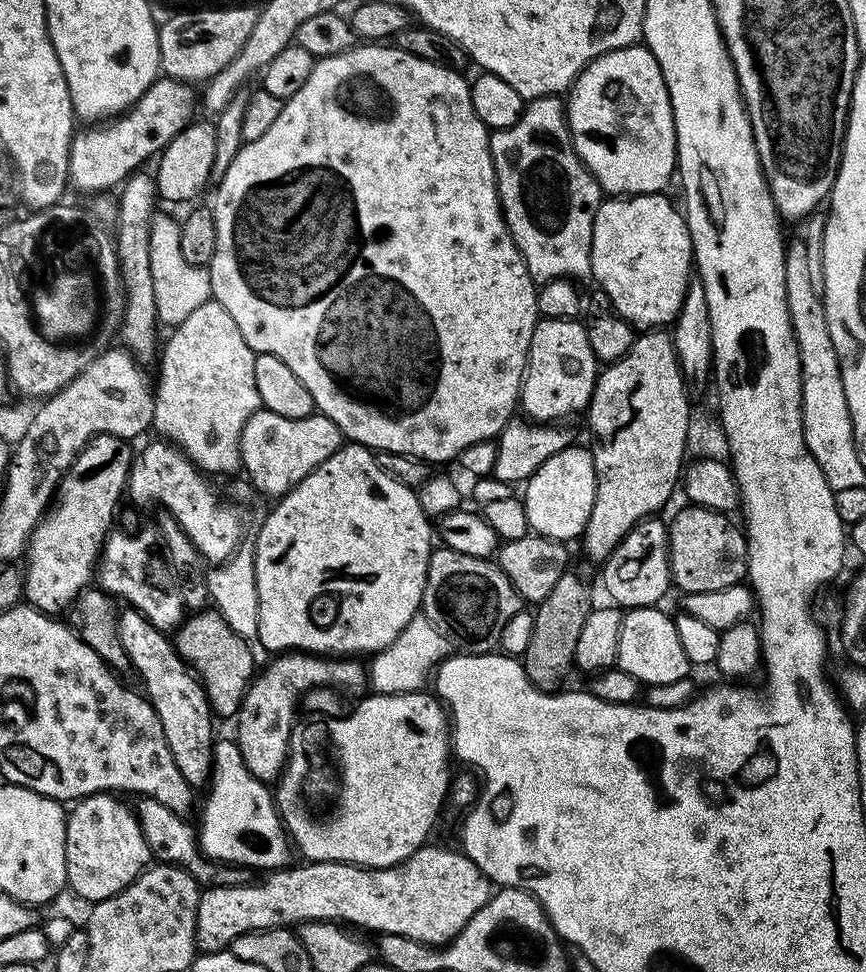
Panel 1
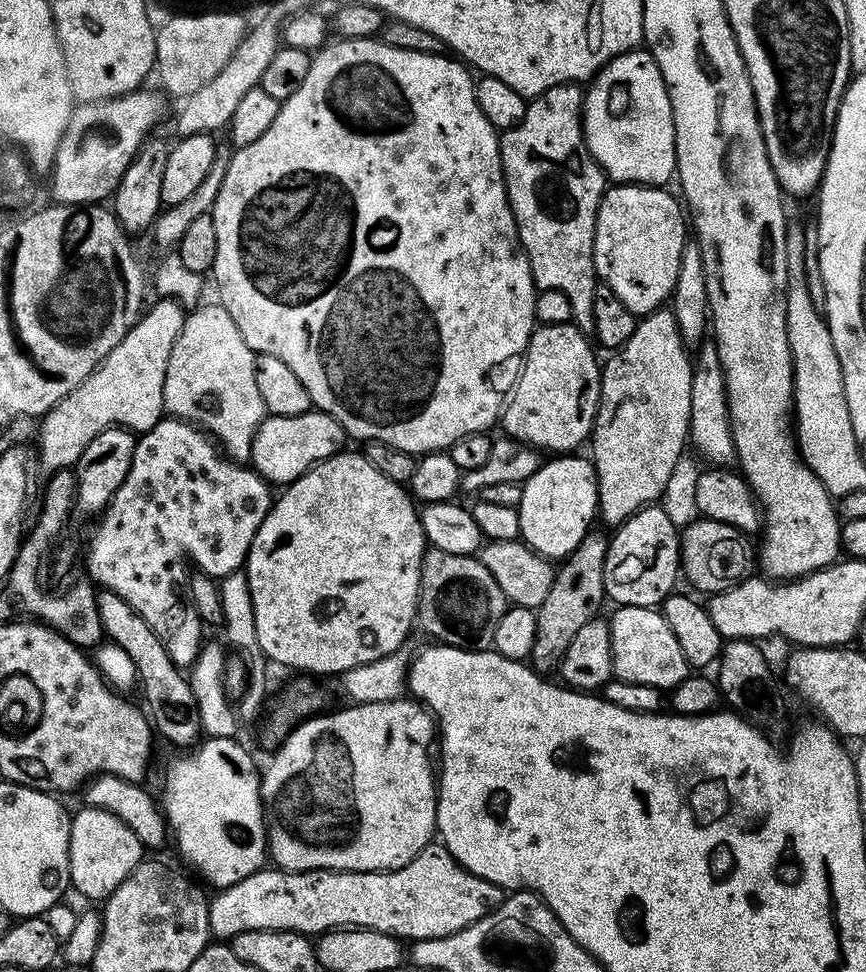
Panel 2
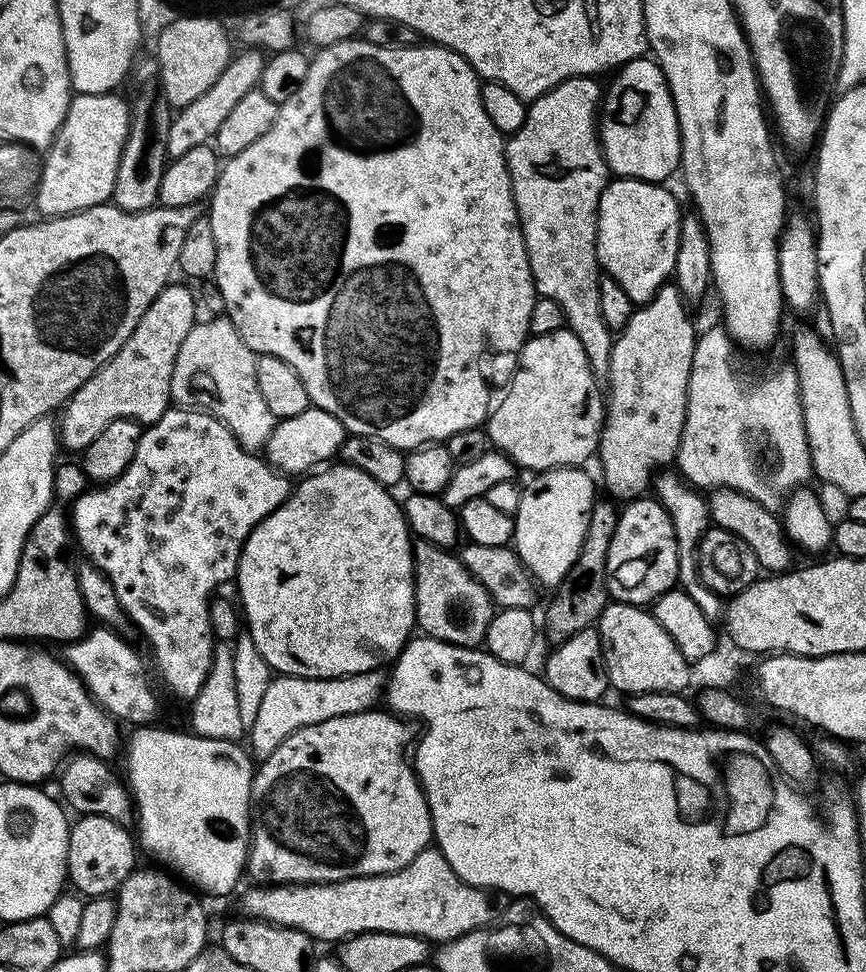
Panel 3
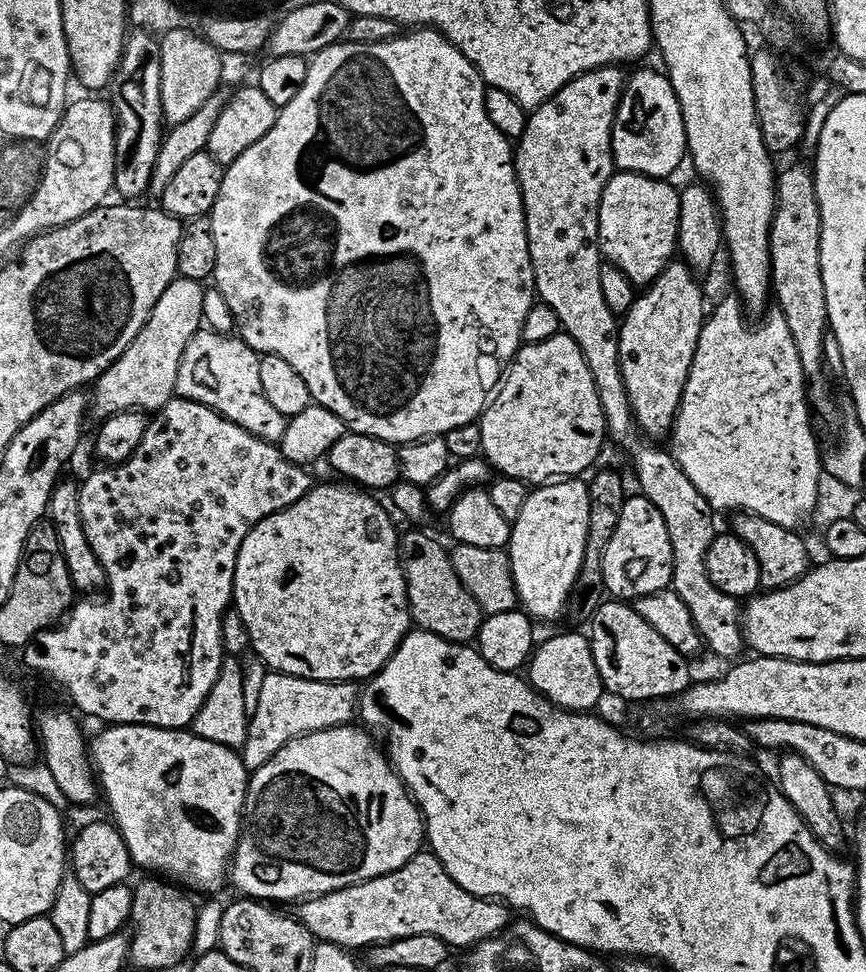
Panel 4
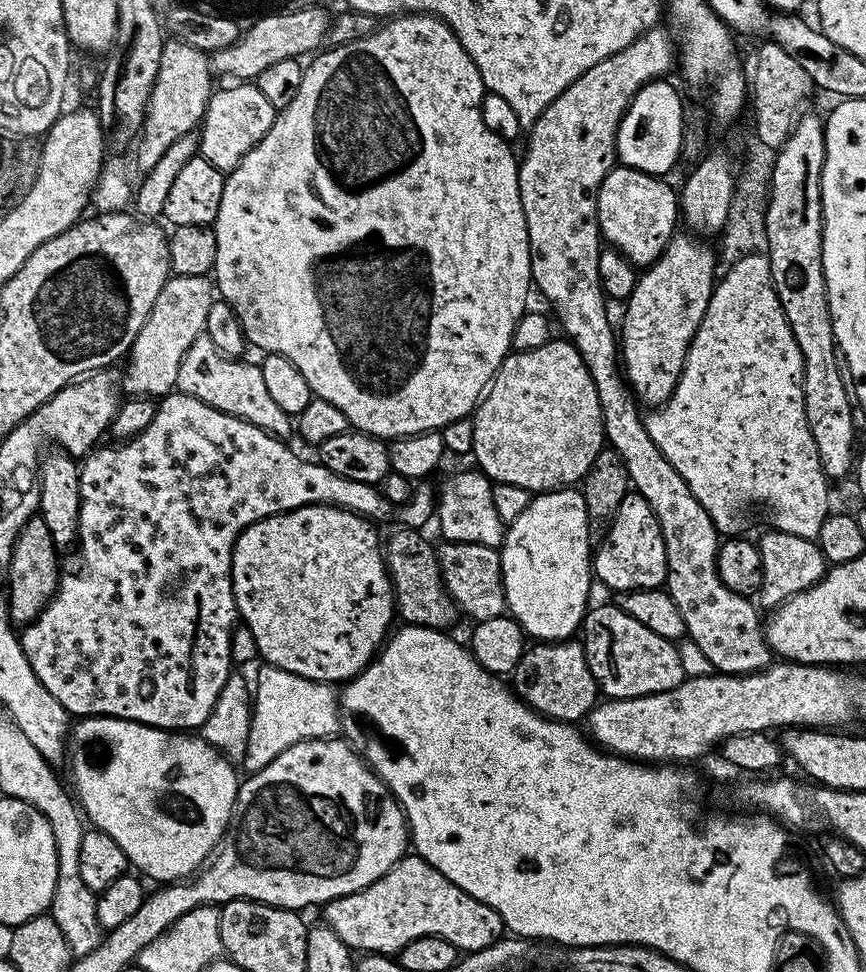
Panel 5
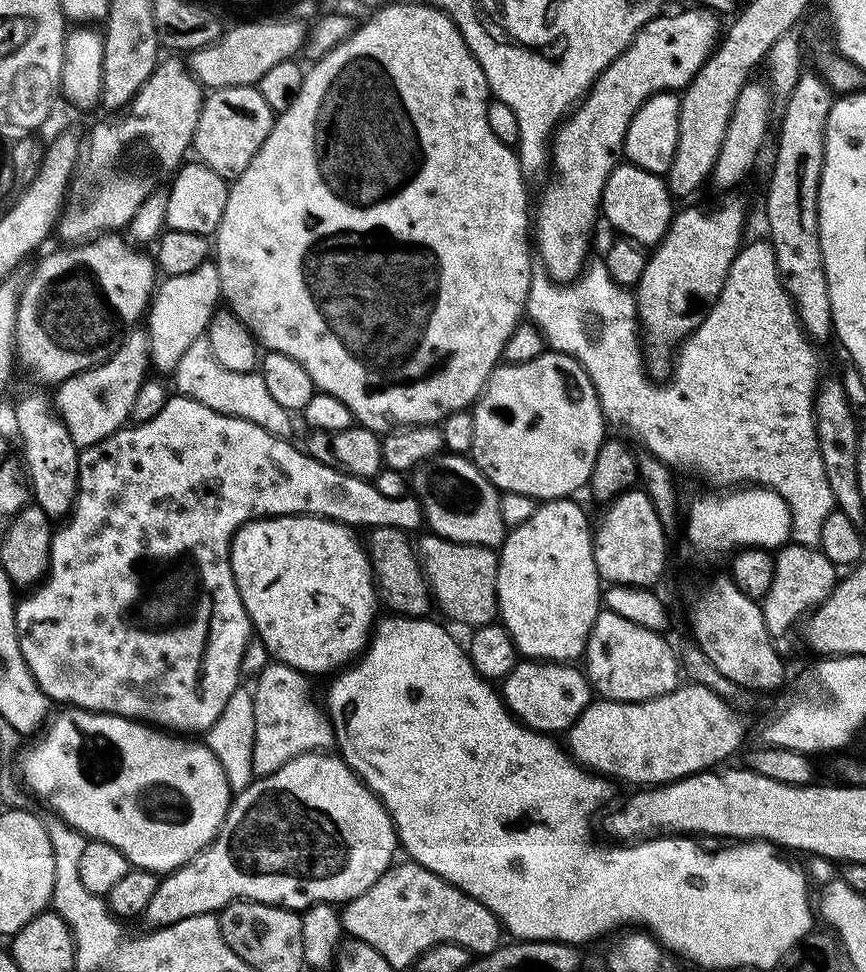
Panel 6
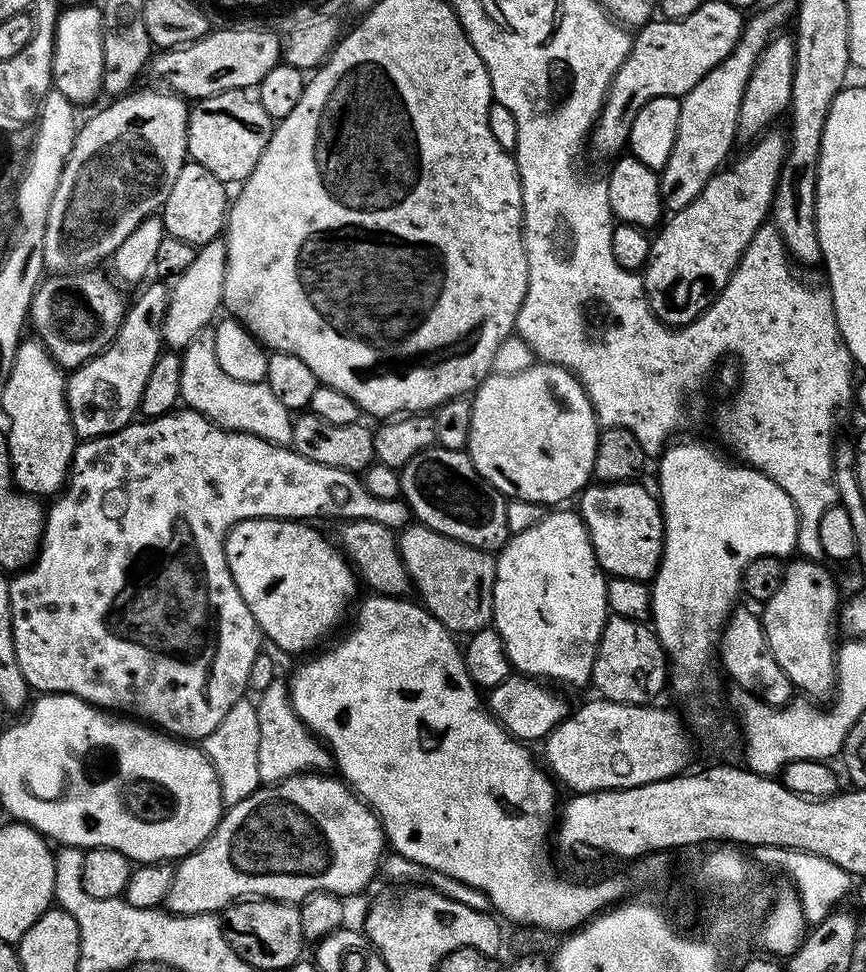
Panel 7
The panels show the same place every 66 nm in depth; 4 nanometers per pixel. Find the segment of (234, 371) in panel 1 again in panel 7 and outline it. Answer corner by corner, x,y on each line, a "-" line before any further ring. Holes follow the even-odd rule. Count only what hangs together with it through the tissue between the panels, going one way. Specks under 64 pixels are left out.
214,331
199,332
182,350
180,358
180,400
187,407
200,412
207,420
232,432
254,434
271,444
291,445
293,413
274,398
274,390
266,382
247,384
230,378
216,357

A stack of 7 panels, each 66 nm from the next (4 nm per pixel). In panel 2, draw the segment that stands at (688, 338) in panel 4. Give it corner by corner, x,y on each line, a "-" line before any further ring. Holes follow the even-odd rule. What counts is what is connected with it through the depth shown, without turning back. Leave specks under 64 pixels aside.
670,310
652,312
637,323
630,342
611,353
600,374
600,405
596,411
596,424
592,428
590,459
596,469
596,489
600,495
598,516
602,521
619,526
638,509
652,506
668,488
680,455
684,452
684,440
689,439
692,427
692,373
693,361
688,361
689,349
678,330
678,322

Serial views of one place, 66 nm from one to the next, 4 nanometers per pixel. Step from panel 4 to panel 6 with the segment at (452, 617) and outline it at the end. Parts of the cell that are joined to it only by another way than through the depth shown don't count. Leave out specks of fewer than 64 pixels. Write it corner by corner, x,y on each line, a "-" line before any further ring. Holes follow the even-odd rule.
373,528
366,536
366,551
368,560
372,563
372,575
376,578
376,590
381,601
389,604
393,613
402,616
427,617
428,604
430,608
430,589
424,580
424,573
420,570
420,557
414,547
411,535
397,528

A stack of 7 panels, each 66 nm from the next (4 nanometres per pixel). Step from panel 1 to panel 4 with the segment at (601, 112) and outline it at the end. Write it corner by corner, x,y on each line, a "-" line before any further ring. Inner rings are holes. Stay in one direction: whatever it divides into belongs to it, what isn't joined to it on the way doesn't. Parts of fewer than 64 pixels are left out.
640,68
633,76
631,73
620,92
616,117
612,123
612,158
615,167
622,172
668,178
685,156
682,110
667,75
652,68

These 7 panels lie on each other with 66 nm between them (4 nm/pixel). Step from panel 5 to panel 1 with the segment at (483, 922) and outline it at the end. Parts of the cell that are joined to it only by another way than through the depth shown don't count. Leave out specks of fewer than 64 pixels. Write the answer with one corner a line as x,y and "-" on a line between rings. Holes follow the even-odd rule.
419,848
401,864
389,868
362,868
359,864
326,862
300,862
297,868
276,870
265,880
246,884
208,886
200,893
197,910
196,946
201,953
222,952
231,949
234,938
247,932
261,932
267,928
303,926
308,920
330,920
357,929
369,928
375,934
398,934
414,938
423,944
443,946
462,931
466,922
486,906
494,885
470,857
452,848

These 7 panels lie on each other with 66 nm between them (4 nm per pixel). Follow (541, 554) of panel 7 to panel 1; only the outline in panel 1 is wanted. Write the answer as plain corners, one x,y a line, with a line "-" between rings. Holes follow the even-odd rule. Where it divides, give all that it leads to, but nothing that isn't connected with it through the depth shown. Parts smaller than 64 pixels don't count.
573,446
554,454
554,458
538,466
522,491
528,527
535,535
561,542
572,542
575,536
576,539
583,537
596,497
596,471
591,451
587,447

